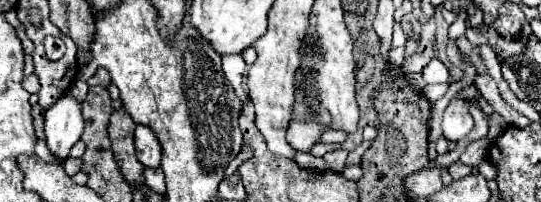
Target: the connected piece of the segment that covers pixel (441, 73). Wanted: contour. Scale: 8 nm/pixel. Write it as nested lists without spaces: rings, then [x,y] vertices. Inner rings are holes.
[[[434,58],[422,70],[422,78],[424,78],[426,84],[442,84],[442,82],[448,82],[448,70],[446,70],[446,66],[438,58]]]

